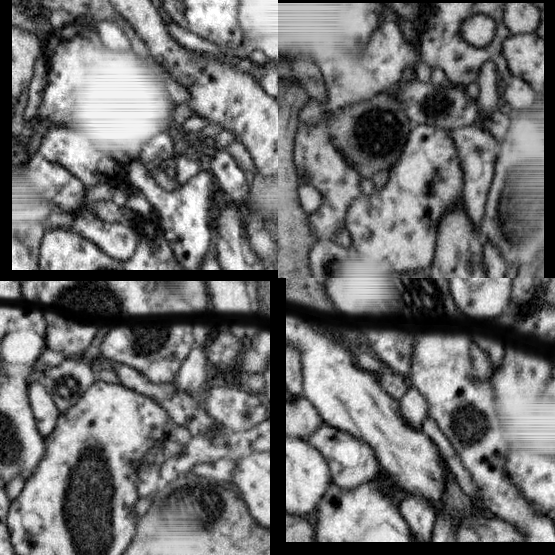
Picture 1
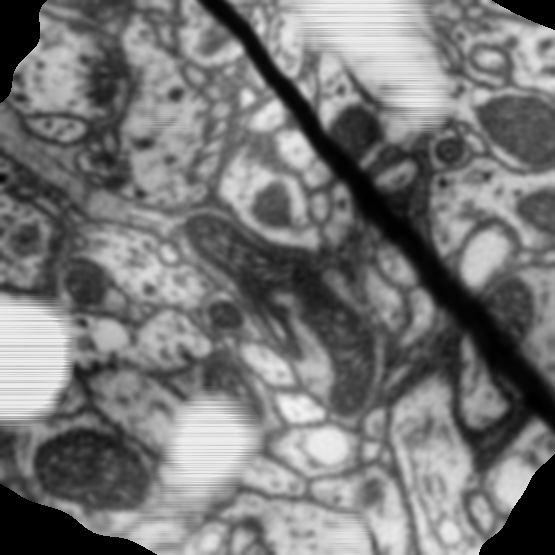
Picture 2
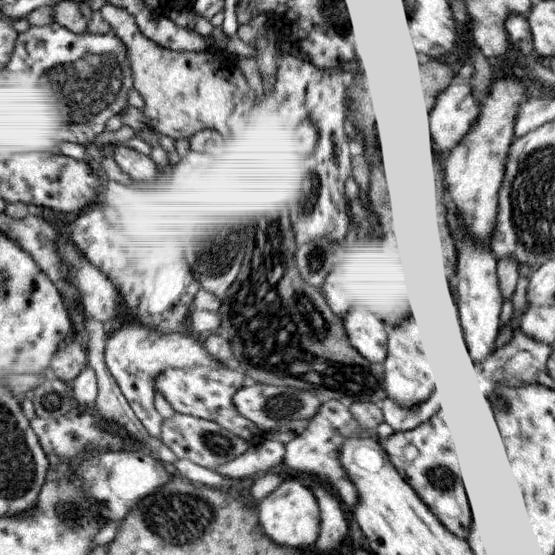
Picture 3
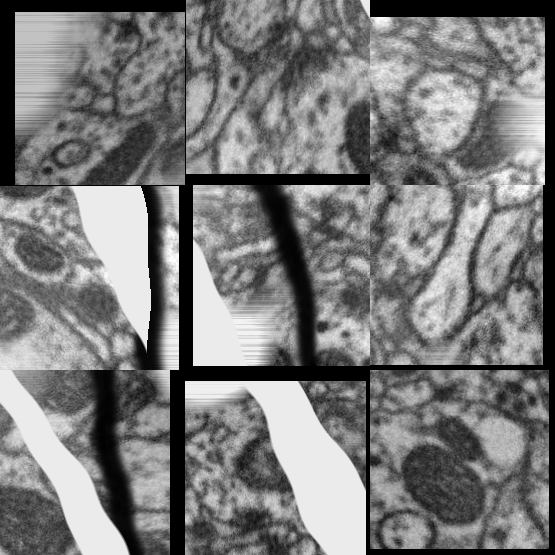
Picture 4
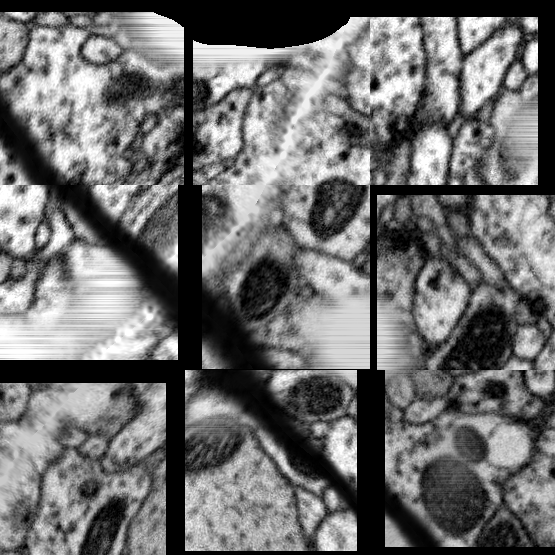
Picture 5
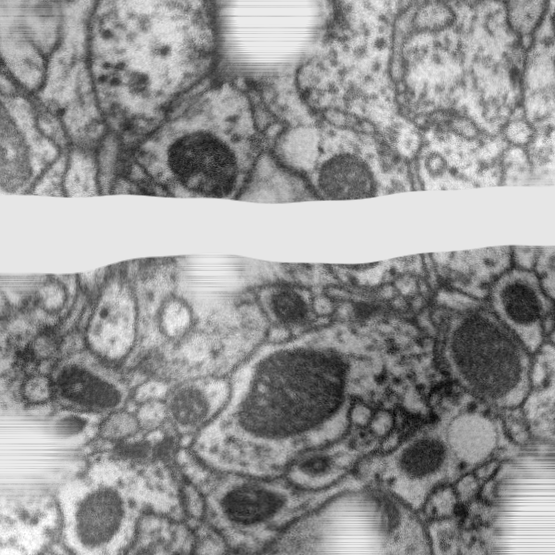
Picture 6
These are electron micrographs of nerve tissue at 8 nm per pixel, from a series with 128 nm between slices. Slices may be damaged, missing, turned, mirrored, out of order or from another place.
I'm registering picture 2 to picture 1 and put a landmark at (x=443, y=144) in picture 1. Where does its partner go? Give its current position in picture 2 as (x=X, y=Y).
(x=77, y=345)

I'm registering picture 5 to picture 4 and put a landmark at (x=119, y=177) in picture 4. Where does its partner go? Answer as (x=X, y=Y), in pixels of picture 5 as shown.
(x=127, y=503)

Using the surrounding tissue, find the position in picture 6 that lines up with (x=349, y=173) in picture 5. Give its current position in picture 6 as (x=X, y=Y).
(x=191, y=135)

